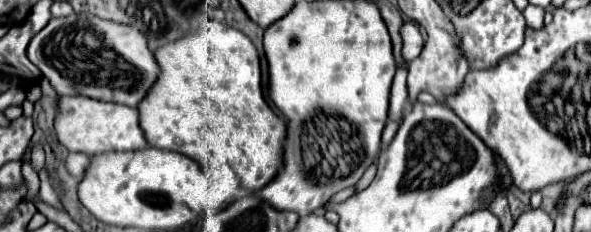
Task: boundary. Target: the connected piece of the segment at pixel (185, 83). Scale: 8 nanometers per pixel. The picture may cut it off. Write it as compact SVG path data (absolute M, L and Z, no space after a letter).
M205 21L201 31L159 47L155 57L161 65L161 81L153 85L153 93L149 93L149 97L141 101L141 107L137 107L149 145L199 161L201 169L211 177L217 177L219 171L233 167L241 179L241 187L247 191L259 191L271 183L283 169L287 125L275 115L263 97L259 53L249 37L229 25Z

